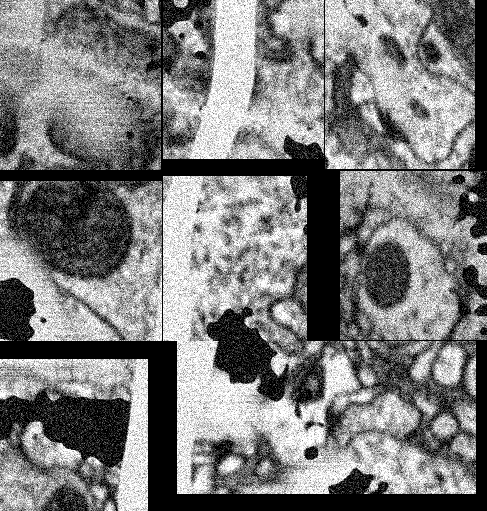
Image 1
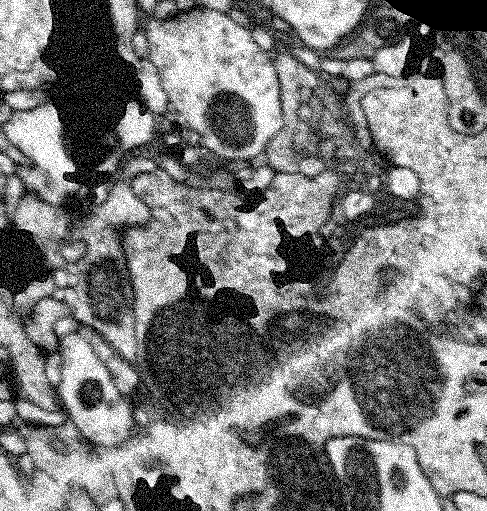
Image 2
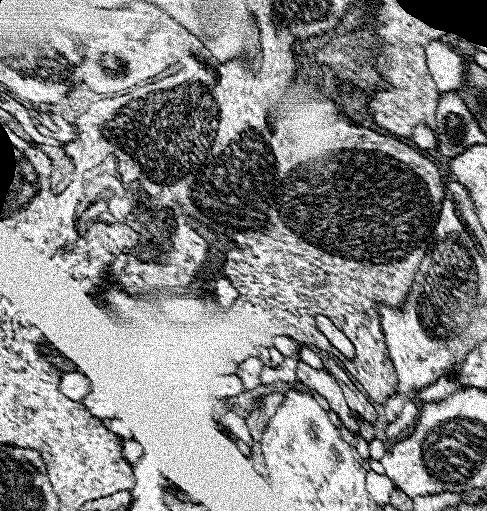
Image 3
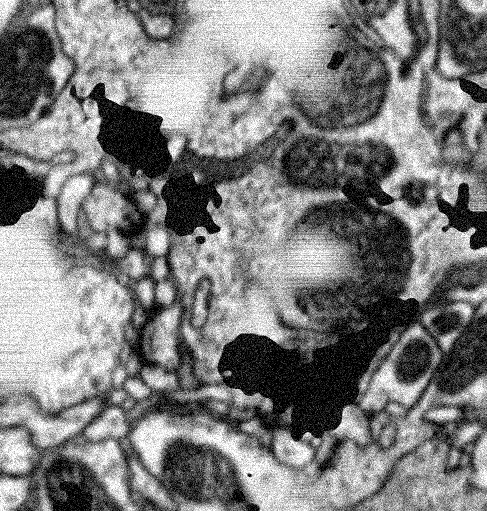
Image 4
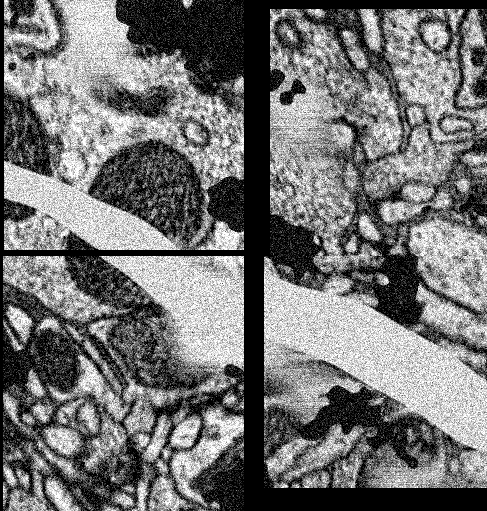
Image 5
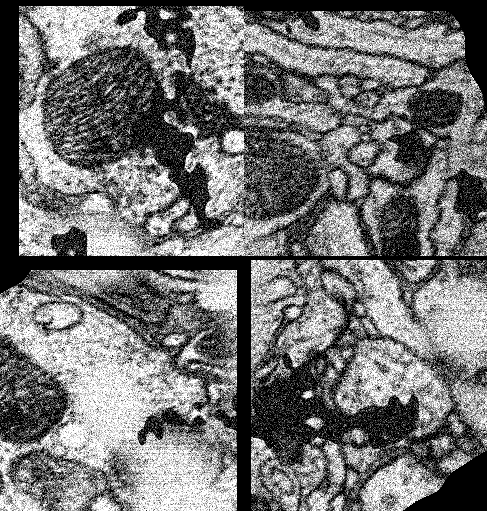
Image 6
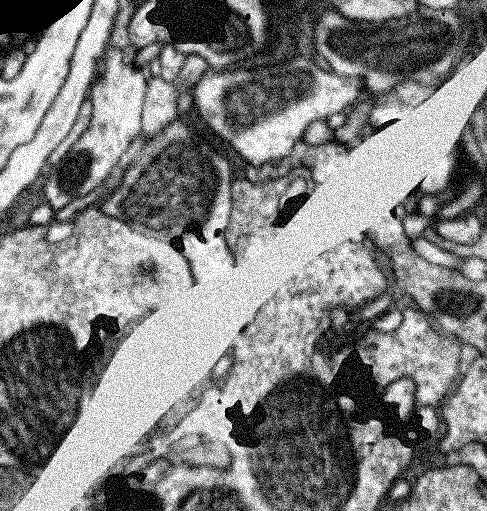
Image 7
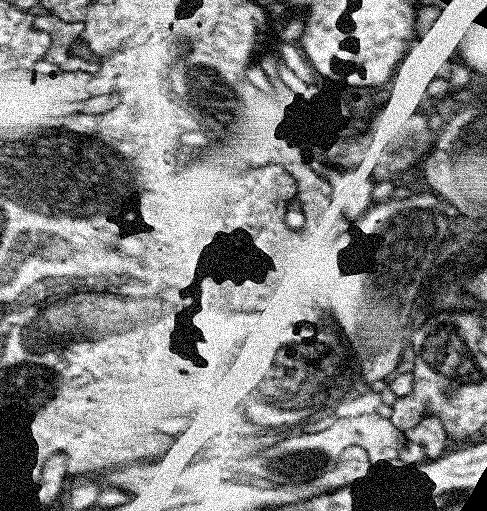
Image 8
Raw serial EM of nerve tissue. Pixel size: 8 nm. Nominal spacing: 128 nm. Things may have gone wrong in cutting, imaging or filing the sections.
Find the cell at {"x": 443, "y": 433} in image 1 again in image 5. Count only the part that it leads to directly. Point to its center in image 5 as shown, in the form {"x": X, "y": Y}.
{"x": 475, "y": 466}

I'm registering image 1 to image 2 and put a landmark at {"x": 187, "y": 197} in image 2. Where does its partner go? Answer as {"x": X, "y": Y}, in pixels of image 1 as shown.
{"x": 276, "y": 314}

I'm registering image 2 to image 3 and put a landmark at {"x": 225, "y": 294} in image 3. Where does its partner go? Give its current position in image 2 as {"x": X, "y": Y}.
{"x": 323, "y": 230}

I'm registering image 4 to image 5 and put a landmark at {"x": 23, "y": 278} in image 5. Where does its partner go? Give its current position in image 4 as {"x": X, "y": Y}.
{"x": 442, "y": 290}

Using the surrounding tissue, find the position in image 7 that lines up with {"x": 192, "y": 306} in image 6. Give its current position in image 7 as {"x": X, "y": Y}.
{"x": 11, "y": 200}

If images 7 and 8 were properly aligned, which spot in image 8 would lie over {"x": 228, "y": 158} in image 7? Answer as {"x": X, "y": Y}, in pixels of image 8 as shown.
{"x": 344, "y": 330}

